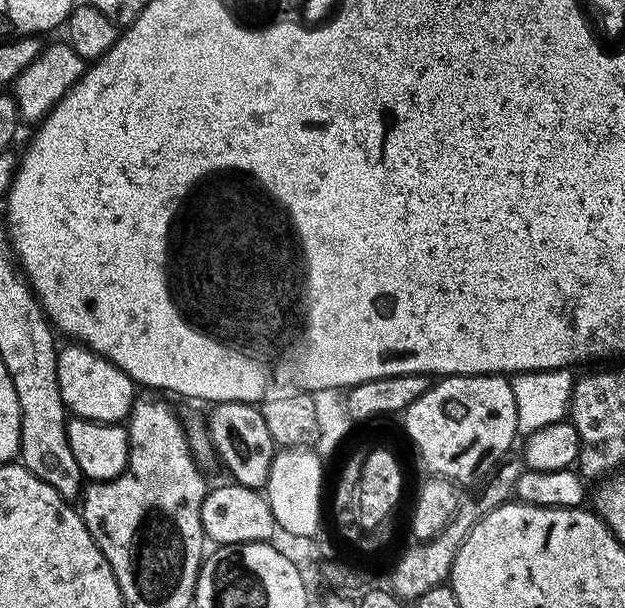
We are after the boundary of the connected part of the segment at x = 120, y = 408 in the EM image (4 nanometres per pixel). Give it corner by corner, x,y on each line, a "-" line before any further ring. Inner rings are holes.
62,345
57,352
57,375
59,396
63,396
66,411
75,418
124,423
132,412
134,401
139,394
133,379
127,376
127,372
120,370
114,362
107,360
101,354
96,354
88,346
65,345

